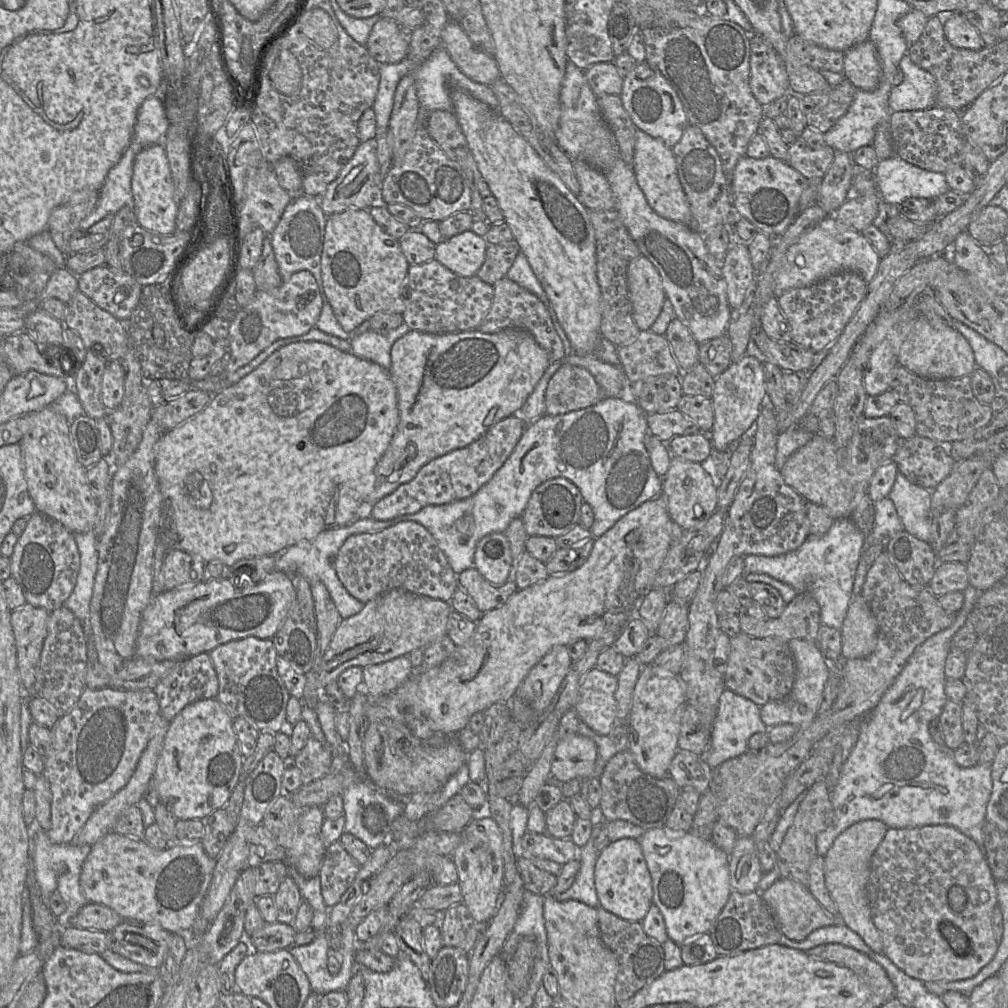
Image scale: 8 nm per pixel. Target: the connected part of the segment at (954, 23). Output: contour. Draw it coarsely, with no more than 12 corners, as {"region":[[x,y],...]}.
{"region":[[962,13],[942,19],[953,47],[985,46],[977,29]]}

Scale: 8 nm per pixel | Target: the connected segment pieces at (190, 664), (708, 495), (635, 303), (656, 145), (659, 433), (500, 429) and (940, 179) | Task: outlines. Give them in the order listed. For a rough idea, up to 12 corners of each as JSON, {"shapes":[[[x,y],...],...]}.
{"shapes":[[[209,653],[177,662],[153,688],[171,721],[219,689]],[[672,455],[662,477],[670,518],[702,528],[717,510],[717,481]],[[644,255],[629,263],[633,320],[650,330],[666,295],[657,269]],[[637,129],[633,171],[650,207],[690,225],[671,148]],[[677,409],[647,414],[648,431],[661,441],[700,432]],[[519,414],[424,465],[364,513],[391,520],[472,496],[526,427]],[[897,154],[873,176],[882,202],[934,200],[949,190],[944,173]]]}

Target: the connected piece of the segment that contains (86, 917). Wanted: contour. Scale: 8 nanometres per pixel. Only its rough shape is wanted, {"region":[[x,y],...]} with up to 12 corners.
{"region":[[87,903],[68,925],[111,932],[124,919],[111,908]]}

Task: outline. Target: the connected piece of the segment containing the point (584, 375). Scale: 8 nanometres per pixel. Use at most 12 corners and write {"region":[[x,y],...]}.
{"region":[[564,363],[548,383],[546,414],[603,398],[588,370]]}

